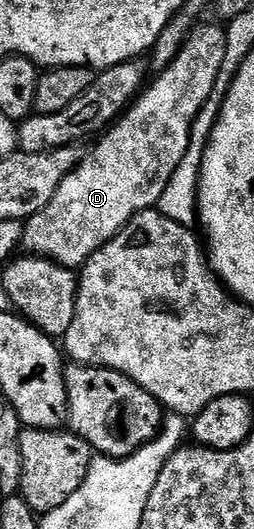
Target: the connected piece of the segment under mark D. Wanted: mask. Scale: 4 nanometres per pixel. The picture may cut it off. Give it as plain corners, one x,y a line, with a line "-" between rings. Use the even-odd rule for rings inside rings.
196,25
187,35
174,60
98,139
95,151
61,180
51,203
26,219
22,249
28,255
50,258
68,268
82,268
134,214
158,207
161,192
165,192
189,148
191,126
205,100
209,100
213,84
217,84
217,72
221,72
221,60
225,60
226,29
203,25

